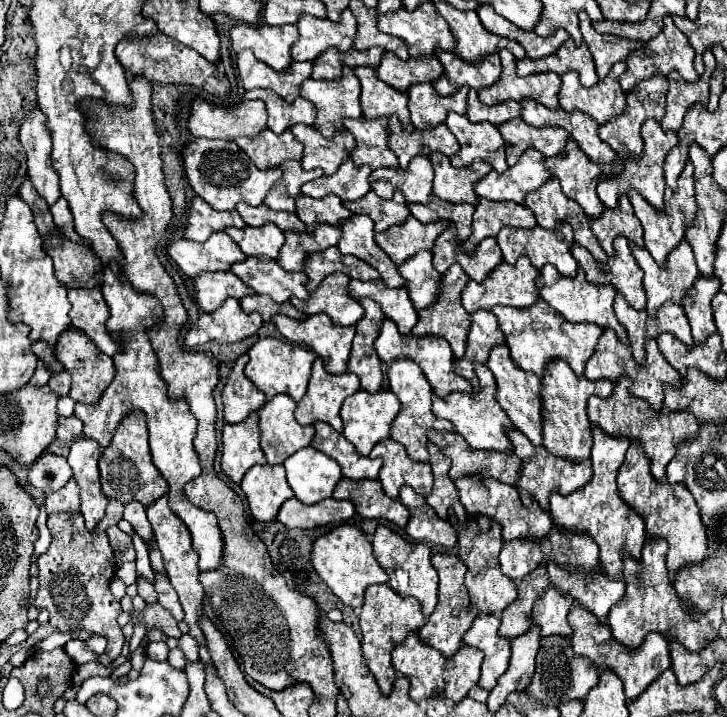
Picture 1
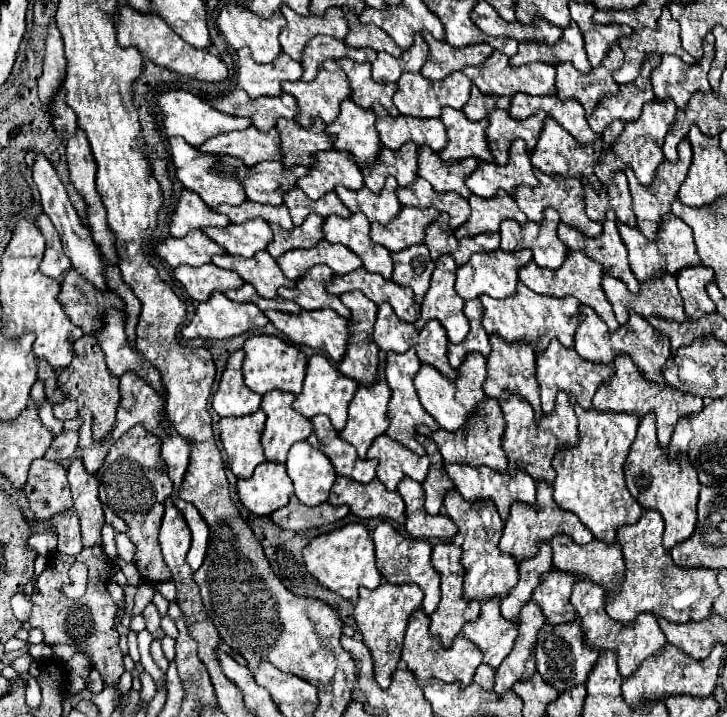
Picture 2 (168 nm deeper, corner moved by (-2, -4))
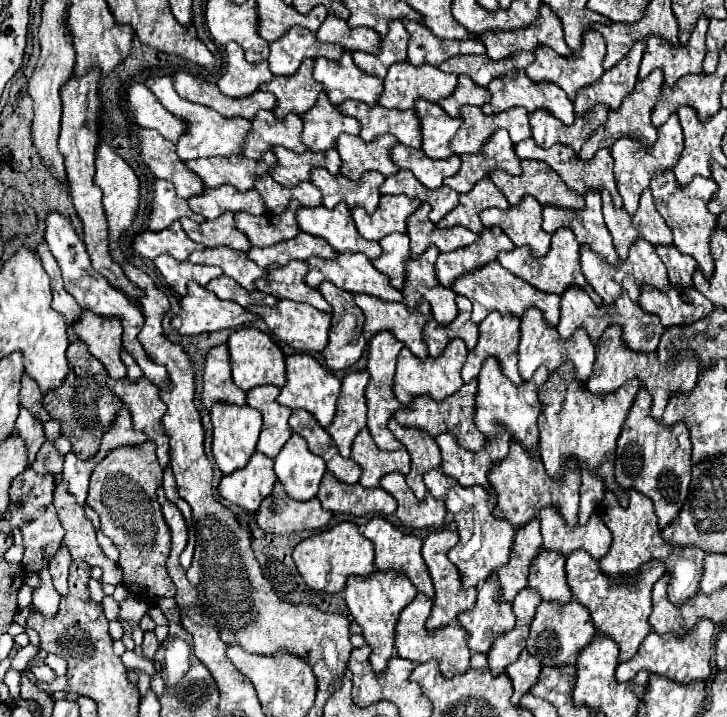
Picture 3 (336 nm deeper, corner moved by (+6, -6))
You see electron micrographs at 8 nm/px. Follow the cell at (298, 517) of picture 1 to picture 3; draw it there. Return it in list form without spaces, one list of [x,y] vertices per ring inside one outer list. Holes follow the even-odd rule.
[[[276,481],[272,495],[268,495],[260,509],[256,511],[256,523],[264,533],[292,533],[292,531],[302,531],[302,529],[318,529],[328,525],[332,513],[324,511],[318,499],[310,499],[310,501],[296,501],[292,499],[286,491],[284,485],[280,481]]]

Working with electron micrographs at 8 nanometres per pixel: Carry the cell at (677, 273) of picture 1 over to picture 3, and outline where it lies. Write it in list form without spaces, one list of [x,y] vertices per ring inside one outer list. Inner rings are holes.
[[[650,189],[640,195],[640,207],[636,209],[636,215],[628,215],[624,209],[614,209],[608,191],[602,191],[602,205],[604,221],[620,259],[628,257],[628,247],[638,237],[644,237],[652,245],[672,245],[672,231],[656,211]]]

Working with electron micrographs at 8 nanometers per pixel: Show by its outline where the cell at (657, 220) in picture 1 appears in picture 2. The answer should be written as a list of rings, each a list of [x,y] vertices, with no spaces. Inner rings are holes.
[[[684,139],[680,145],[678,145],[678,163],[668,163],[664,161],[658,171],[656,171],[656,177],[654,177],[654,183],[650,187],[642,187],[638,183],[638,179],[632,175],[632,169],[626,171],[626,177],[628,177],[628,183],[630,183],[630,193],[632,193],[632,199],[634,199],[634,213],[636,213],[636,221],[638,221],[638,229],[648,237],[648,239],[656,239],[656,233],[660,231],[660,225],[662,225],[662,217],[672,213],[672,201],[678,197],[678,189],[680,185],[684,183],[686,175],[688,175],[688,169],[692,165],[692,147],[690,143]]]

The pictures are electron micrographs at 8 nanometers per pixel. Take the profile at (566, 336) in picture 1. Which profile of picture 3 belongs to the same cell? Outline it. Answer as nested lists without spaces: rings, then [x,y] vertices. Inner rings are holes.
[[[498,261],[486,263],[484,267],[478,267],[476,271],[470,271],[466,275],[462,275],[460,279],[454,279],[450,289],[472,301],[472,307],[474,307],[472,321],[474,323],[480,323],[494,309],[500,311],[500,313],[512,313],[512,315],[522,317],[526,307],[538,307],[544,313],[544,319],[554,327],[558,325],[558,319],[560,319],[560,295],[536,291],[534,287],[530,287],[530,283],[526,283],[524,279],[506,271]]]

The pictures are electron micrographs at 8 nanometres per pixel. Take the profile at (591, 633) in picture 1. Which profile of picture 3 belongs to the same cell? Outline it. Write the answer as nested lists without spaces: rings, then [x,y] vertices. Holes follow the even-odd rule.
[[[572,551],[572,555],[566,559],[566,573],[574,599],[578,599],[590,611],[594,627],[600,633],[616,639],[620,645],[620,661],[628,661],[650,633],[648,617],[652,613],[652,585],[664,575],[664,563],[656,563],[656,559],[652,559],[652,563],[644,563],[644,567],[640,567],[634,577],[624,579],[622,585],[610,583],[608,575],[600,571],[598,561],[592,559],[586,551]]]

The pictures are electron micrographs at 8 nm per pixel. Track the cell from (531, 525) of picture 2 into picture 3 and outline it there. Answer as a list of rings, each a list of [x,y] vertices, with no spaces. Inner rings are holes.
[[[516,439],[510,441],[508,455],[496,463],[492,471],[488,471],[488,481],[492,489],[498,493],[498,507],[494,511],[496,517],[510,521],[514,527],[522,527],[532,517],[540,513],[542,507],[554,505],[560,509],[562,517],[568,525],[578,523],[578,499],[580,499],[580,471],[568,471],[562,481],[548,479],[548,473],[544,471],[544,465],[540,463],[540,453],[530,453],[516,443]]]

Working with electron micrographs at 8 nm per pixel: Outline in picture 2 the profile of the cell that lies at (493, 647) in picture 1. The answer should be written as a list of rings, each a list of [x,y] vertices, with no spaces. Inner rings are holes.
[[[492,599],[482,603],[478,621],[464,625],[462,635],[484,653],[484,665],[498,669],[514,647],[518,625],[506,621],[500,615],[500,599]]]

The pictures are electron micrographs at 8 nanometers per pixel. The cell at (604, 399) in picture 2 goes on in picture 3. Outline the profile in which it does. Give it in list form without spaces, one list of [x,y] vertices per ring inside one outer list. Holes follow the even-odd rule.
[[[612,325],[612,327],[606,327],[604,335],[596,343],[596,363],[592,369],[592,379],[588,379],[586,387],[594,395],[604,395],[604,393],[616,391],[628,379],[638,377],[640,383],[650,391],[650,395],[654,399],[652,417],[660,419],[670,395],[676,391],[682,391],[682,393],[692,391],[696,381],[698,381],[698,373],[700,373],[700,363],[696,359],[696,353],[686,351],[686,353],[676,355],[676,361],[672,361],[672,363],[658,363],[656,355],[644,355],[644,353],[628,349],[626,343],[622,341],[620,325]]]

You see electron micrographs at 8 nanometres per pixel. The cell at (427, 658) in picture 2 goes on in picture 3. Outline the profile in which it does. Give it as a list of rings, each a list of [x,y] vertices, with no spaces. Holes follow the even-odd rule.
[[[418,593],[414,601],[400,613],[398,623],[396,623],[396,649],[398,655],[404,659],[410,659],[414,663],[426,663],[430,659],[440,661],[440,671],[446,677],[452,677],[456,673],[464,673],[470,667],[470,647],[468,647],[468,633],[462,631],[462,627],[456,625],[446,625],[436,631],[428,631],[426,619],[430,615],[432,599],[428,599],[424,593]]]

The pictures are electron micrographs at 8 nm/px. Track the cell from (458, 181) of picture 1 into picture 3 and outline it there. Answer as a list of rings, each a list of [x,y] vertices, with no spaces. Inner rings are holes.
[[[396,143],[392,147],[390,159],[394,159],[400,169],[410,169],[416,179],[428,189],[442,187],[444,177],[452,177],[460,169],[458,155],[450,155],[448,159],[428,159],[420,149],[404,147],[402,143]]]

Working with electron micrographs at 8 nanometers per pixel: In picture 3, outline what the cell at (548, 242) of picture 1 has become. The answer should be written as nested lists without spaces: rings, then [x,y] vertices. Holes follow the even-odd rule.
[[[528,195],[520,201],[520,207],[508,207],[504,211],[484,209],[480,219],[484,227],[502,227],[516,247],[528,245],[534,257],[542,257],[550,247],[552,235],[542,229],[542,205]]]

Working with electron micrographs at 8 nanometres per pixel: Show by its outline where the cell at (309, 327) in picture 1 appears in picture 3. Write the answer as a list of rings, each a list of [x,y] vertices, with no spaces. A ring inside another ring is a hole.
[[[278,299],[274,307],[264,307],[264,305],[250,305],[250,313],[256,313],[264,319],[264,323],[270,327],[270,331],[290,347],[302,353],[320,353],[326,343],[328,343],[328,329],[330,329],[330,313],[318,311],[312,305],[306,303],[296,303],[296,301],[286,301]]]

